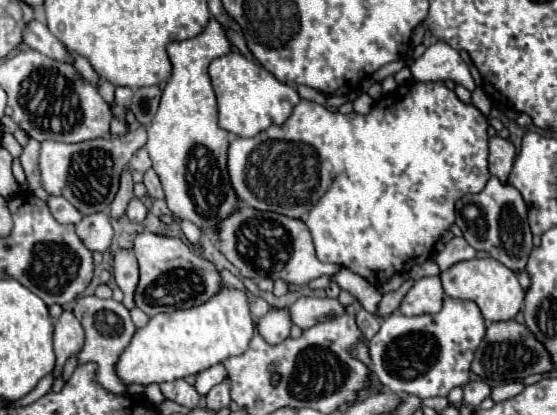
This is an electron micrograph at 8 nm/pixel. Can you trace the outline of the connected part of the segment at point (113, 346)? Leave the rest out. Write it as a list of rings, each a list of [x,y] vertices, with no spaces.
[[[79,297],[75,301],[75,309],[73,309],[75,317],[81,321],[83,329],[85,329],[85,345],[79,351],[77,359],[79,363],[97,363],[99,371],[97,371],[97,381],[113,393],[125,393],[125,385],[121,383],[121,379],[117,377],[117,361],[121,357],[121,353],[125,351],[125,347],[129,345],[133,333],[135,333],[135,325],[131,321],[129,309],[123,307],[123,303],[113,301],[113,299],[99,299],[99,297]]]

